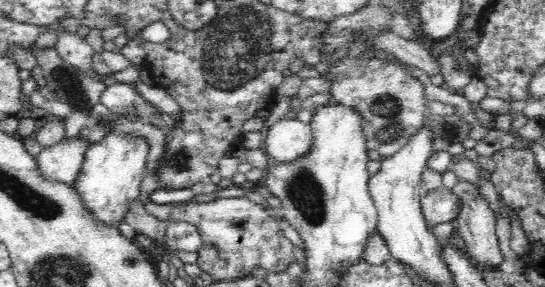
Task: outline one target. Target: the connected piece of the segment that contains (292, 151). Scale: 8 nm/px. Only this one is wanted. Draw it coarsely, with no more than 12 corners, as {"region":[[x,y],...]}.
{"region":[[284,116],[267,129],[273,161],[303,156],[311,125]]}

